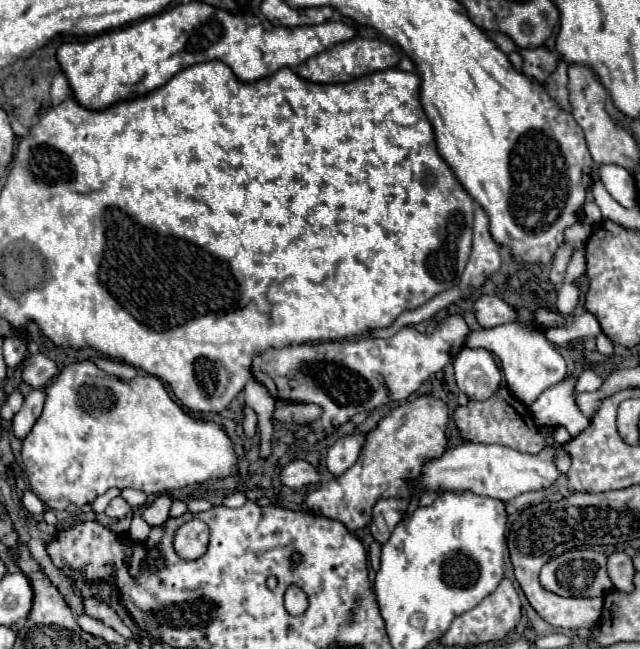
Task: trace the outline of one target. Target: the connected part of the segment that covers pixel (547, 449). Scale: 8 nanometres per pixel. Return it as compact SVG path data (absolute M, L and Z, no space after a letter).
M464 442L460 446L448 448L442 458L426 462L422 476L412 482L412 488L422 490L446 490L446 492L466 492L472 490L480 496L490 496L502 502L508 502L524 492L544 490L562 480L556 468L556 450L546 444L538 454L522 454L508 446L500 444L474 444Z

